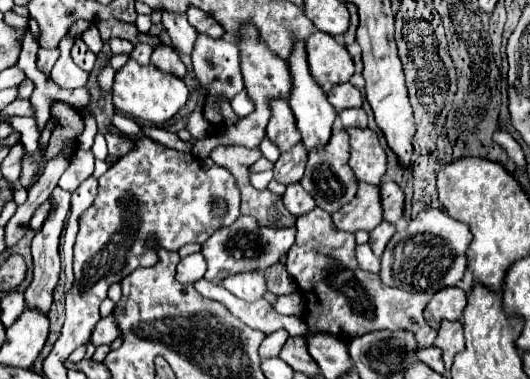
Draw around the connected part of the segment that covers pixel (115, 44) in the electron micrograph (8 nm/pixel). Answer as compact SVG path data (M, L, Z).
M112 38L109 45L113 54L131 53L134 48L131 42L121 38Z

